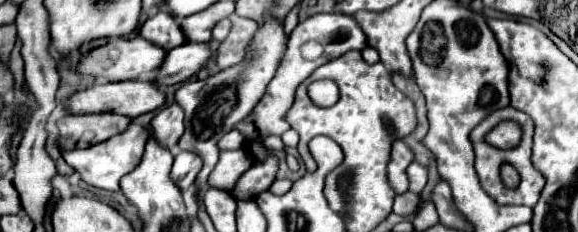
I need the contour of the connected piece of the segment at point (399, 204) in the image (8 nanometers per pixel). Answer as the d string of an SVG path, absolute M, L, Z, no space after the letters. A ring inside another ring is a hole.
M404 192L396 198L396 208L394 214L398 216L406 216L406 214L414 214L416 208L420 204L420 196L416 192Z

